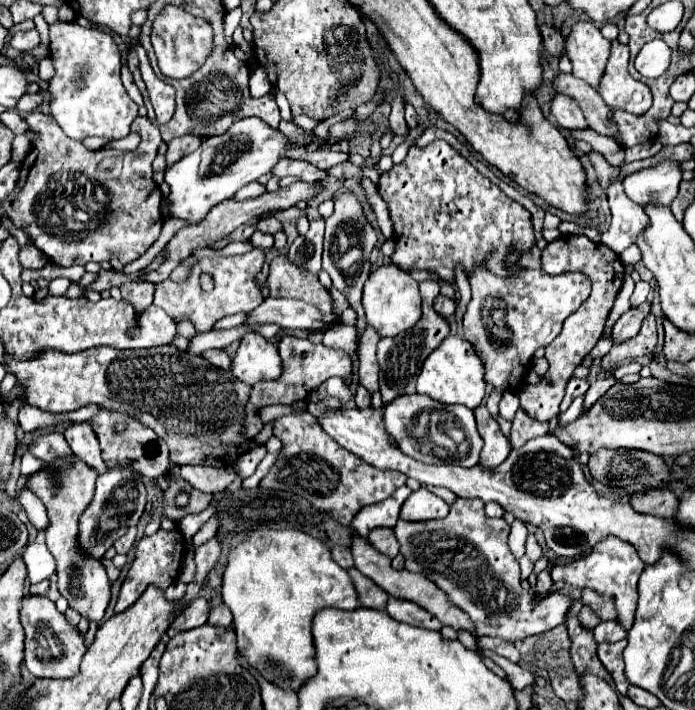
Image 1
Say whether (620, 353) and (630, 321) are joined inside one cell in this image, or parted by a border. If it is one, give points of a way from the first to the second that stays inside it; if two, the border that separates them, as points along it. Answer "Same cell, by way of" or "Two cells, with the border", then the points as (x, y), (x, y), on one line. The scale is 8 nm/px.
Two cells, with the border (613, 344), (620, 344), (621, 342), (627, 341), (628, 339), (635, 337), (639, 333), (642, 321), (651, 313)

